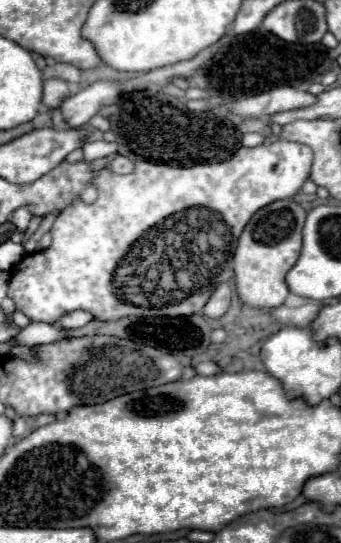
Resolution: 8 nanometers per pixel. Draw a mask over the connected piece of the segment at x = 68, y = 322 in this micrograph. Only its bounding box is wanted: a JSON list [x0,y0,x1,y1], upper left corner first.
[58,310,92,328]

